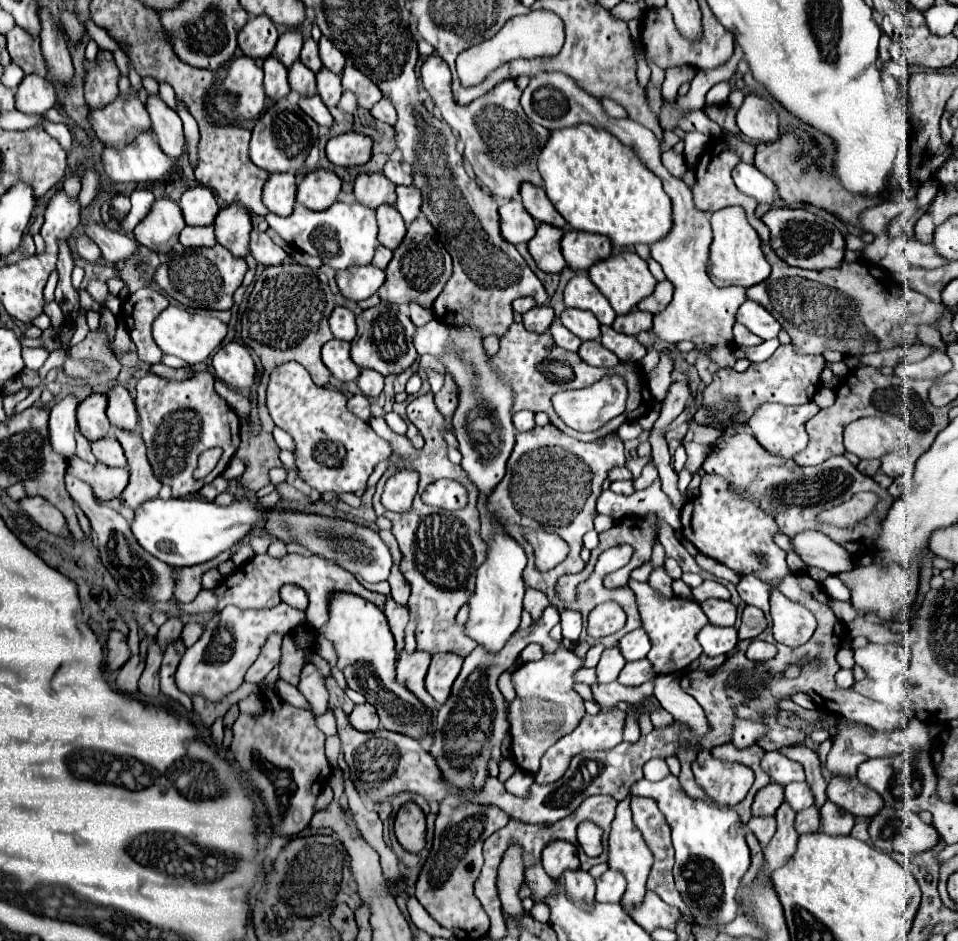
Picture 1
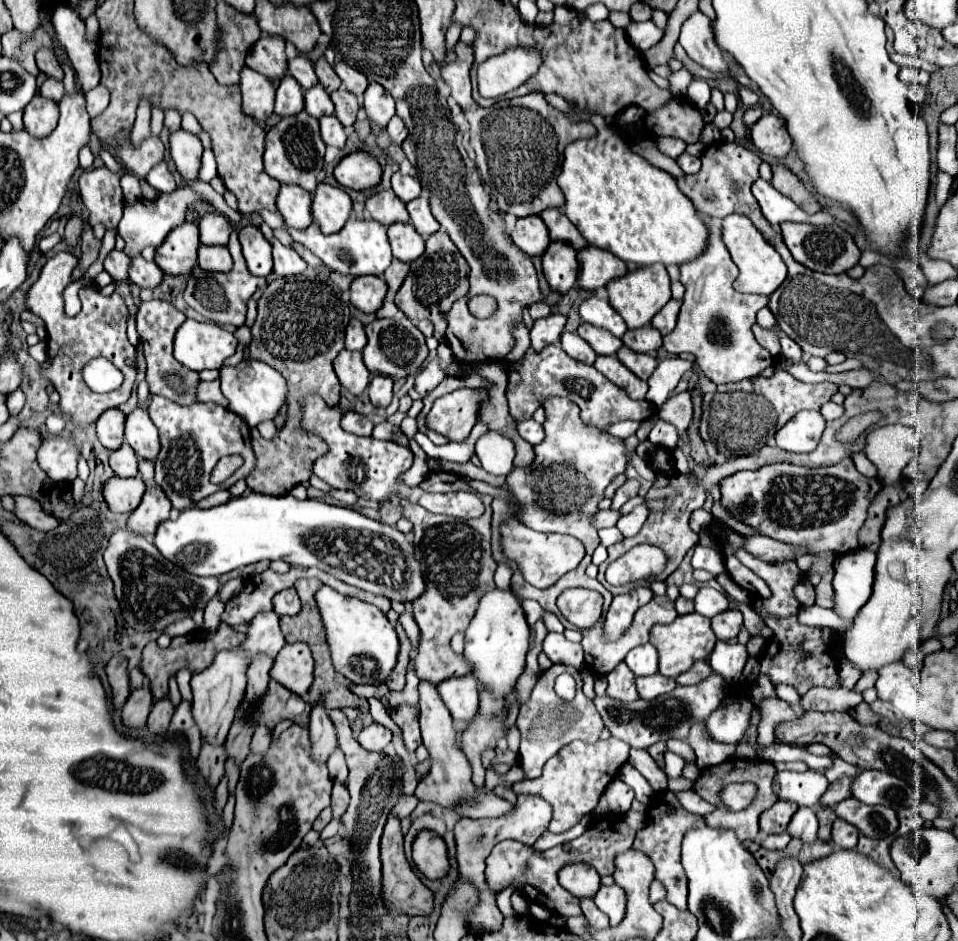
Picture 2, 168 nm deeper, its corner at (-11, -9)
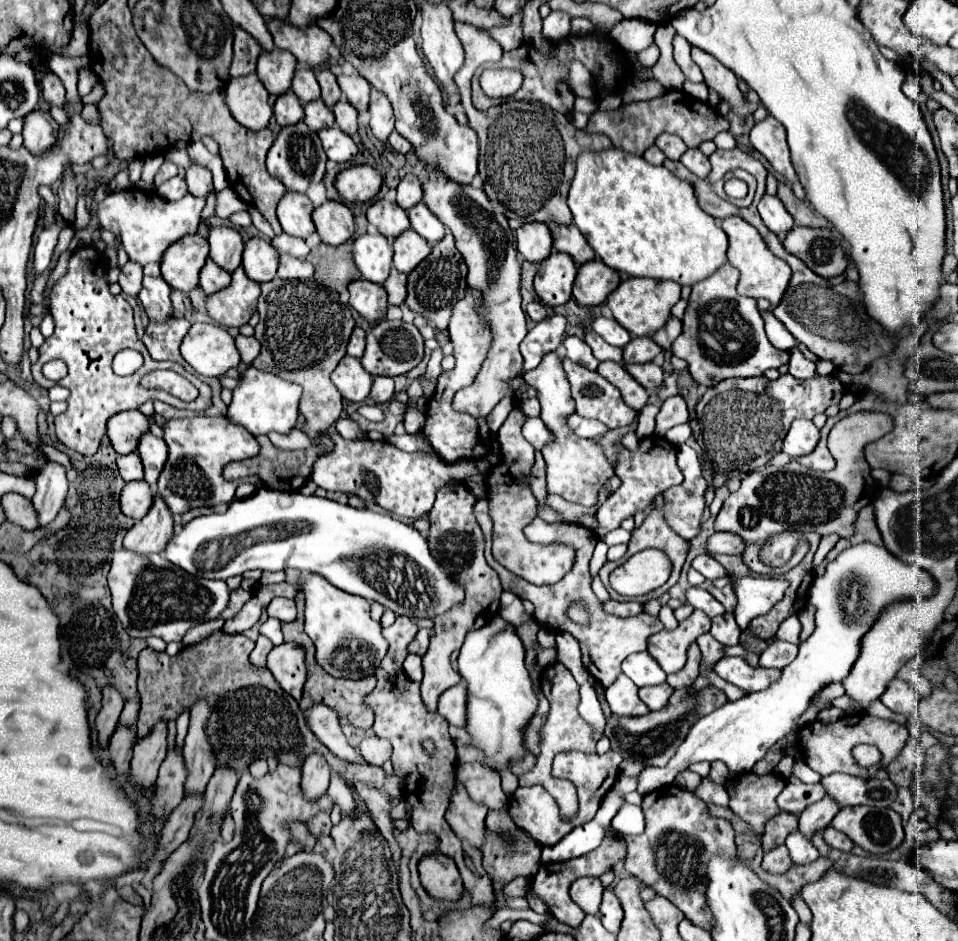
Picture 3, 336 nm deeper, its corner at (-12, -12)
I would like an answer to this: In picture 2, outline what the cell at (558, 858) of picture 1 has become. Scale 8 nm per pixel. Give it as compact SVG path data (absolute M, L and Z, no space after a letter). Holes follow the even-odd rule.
M569 863L559 871L559 883L575 897L595 897L599 891L599 873L587 863Z

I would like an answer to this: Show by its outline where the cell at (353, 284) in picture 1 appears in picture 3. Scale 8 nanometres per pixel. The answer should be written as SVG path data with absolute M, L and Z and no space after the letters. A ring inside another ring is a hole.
M354 280L350 282L348 292L350 306L368 322L378 322L386 316L386 290L380 284L372 284L368 280Z

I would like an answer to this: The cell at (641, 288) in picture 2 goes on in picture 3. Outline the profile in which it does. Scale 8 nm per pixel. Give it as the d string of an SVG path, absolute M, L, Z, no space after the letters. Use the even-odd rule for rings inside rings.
M626 278L606 300L612 316L624 326L632 336L652 336L670 318L670 308L680 300L680 286L670 280L644 280Z

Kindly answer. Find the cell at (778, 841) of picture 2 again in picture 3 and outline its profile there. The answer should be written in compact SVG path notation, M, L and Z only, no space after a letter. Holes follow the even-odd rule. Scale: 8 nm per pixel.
M784 846L774 848L772 852L764 854L762 868L764 868L766 872L772 872L772 874L784 874L784 872L788 872L790 866L792 866L792 860L790 860L788 850L786 850Z

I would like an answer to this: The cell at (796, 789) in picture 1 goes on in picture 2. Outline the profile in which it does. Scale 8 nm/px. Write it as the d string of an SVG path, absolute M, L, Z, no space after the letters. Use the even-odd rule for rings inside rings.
M799 807L789 823L791 837L799 837L805 843L815 841L817 837L817 817L811 807Z

